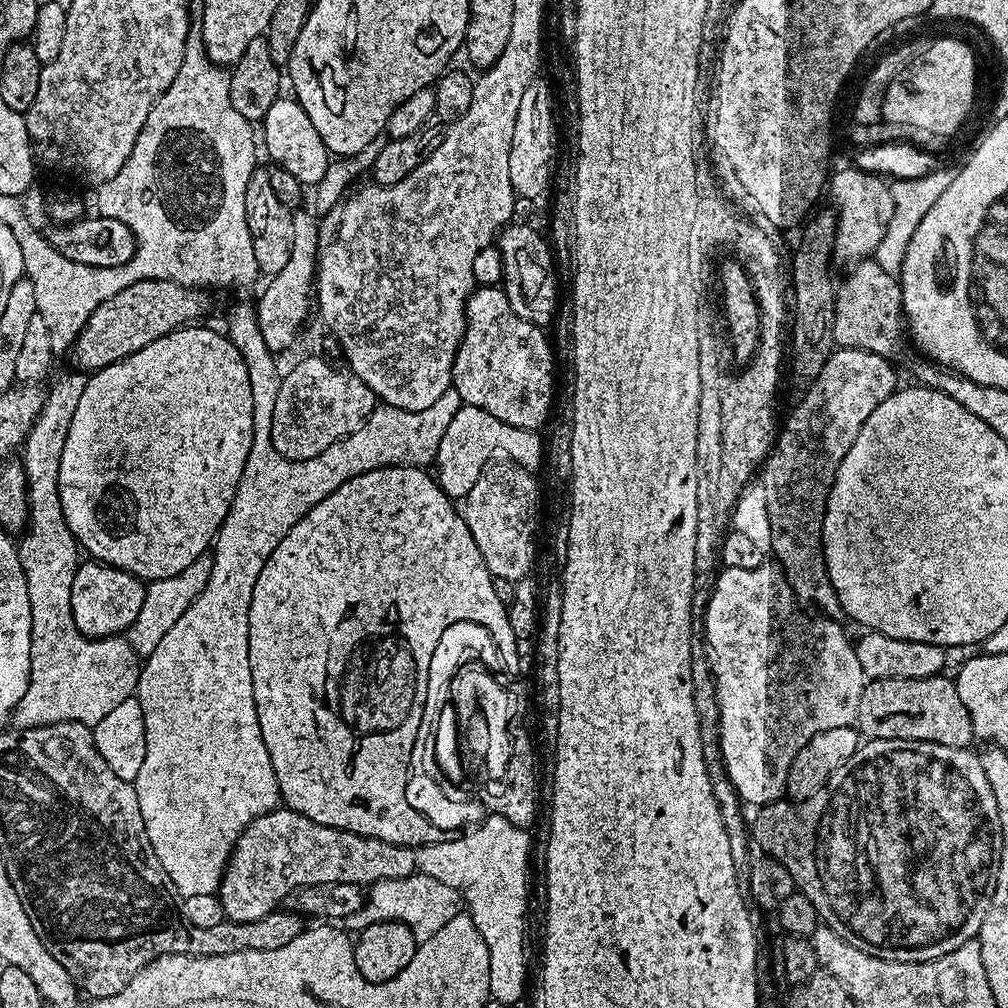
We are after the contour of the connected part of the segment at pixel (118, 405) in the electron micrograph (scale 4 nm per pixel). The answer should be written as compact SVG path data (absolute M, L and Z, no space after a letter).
M185 326L176 332L166 334L162 338L158 338L154 342L150 342L150 346L146 346L142 350L138 350L132 356L127 356L126 359L120 360L117 364L111 364L105 368L95 369L91 373L92 376L88 380L88 385L79 389L82 398L78 401L78 410L74 410L74 418L70 422L70 434L66 434L66 446L62 446L62 458L58 466L58 498L62 502L62 514L66 526L70 526L72 536L76 540L77 545L81 549L88 551L87 555L93 560L99 560L101 564L109 564L115 568L126 570L130 574L134 574L140 580L149 582L169 578L171 575L176 575L185 570L186 566L194 563L199 556L205 555L213 547L216 534L220 531L222 522L226 518L226 514L232 510L234 498L240 491L240 479L242 478L242 470L248 465L248 455L250 454L250 442L254 439L256 427L254 426L254 394L250 394L250 374L248 367L244 361L244 355L241 354L232 344L231 339L227 335L224 336L220 332L215 332L212 328L200 328L204 326Z

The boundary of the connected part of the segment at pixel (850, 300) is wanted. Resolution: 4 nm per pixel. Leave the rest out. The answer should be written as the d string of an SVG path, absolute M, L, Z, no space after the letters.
M874 258L853 263L844 281L834 292L832 342L836 348L857 348L879 356L896 358L906 344L906 317L900 281L882 270Z

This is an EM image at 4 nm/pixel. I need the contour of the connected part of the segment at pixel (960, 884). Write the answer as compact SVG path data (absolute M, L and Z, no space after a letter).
M868 740L861 743L846 763L834 770L828 784L822 786L818 793L820 796L814 794L809 800L777 802L761 807L756 828L754 824L754 836L760 839L761 846L768 851L765 853L771 859L780 860L782 866L790 870L793 885L799 892L806 894L810 902L814 902L817 917L828 928L846 938L850 946L858 946L858 950L874 954L874 958L915 964L942 958L958 950L958 946L979 937L982 922L986 922L986 910L990 910L990 902L994 898L1004 839L998 802L994 798L994 790L990 788L990 778L986 778L986 770L982 770L982 762L975 751L925 740Z

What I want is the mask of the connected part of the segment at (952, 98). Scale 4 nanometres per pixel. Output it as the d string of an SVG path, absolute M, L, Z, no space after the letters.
M952 36L933 39L932 45L901 69L886 86L881 114L883 119L928 130L939 138L949 138L964 124L976 100L976 56L964 40Z

